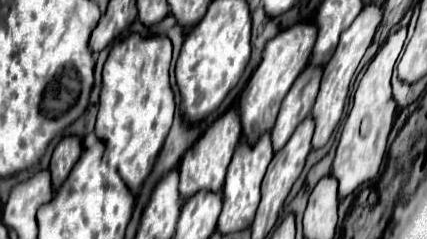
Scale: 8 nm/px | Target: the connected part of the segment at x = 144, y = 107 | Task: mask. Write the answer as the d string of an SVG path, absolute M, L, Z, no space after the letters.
M131 33L121 43L111 47L103 65L99 113L95 125L96 142L105 141L103 165L117 171L133 195L139 193L141 183L149 175L173 123L175 99L169 85L169 63L169 37L143 37L139 33Z

